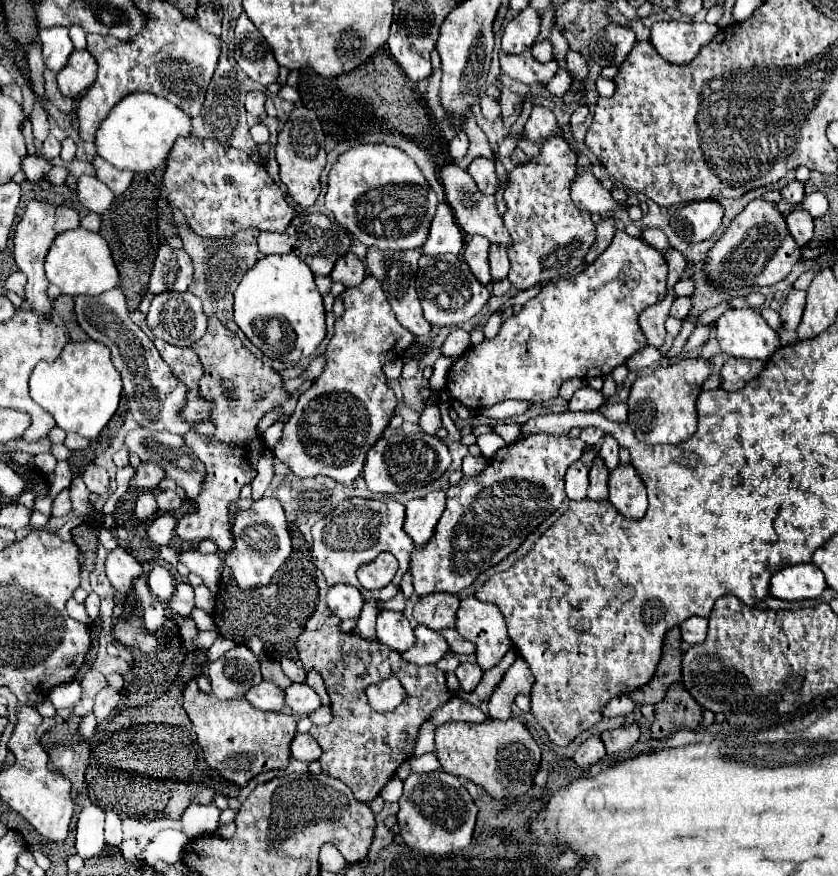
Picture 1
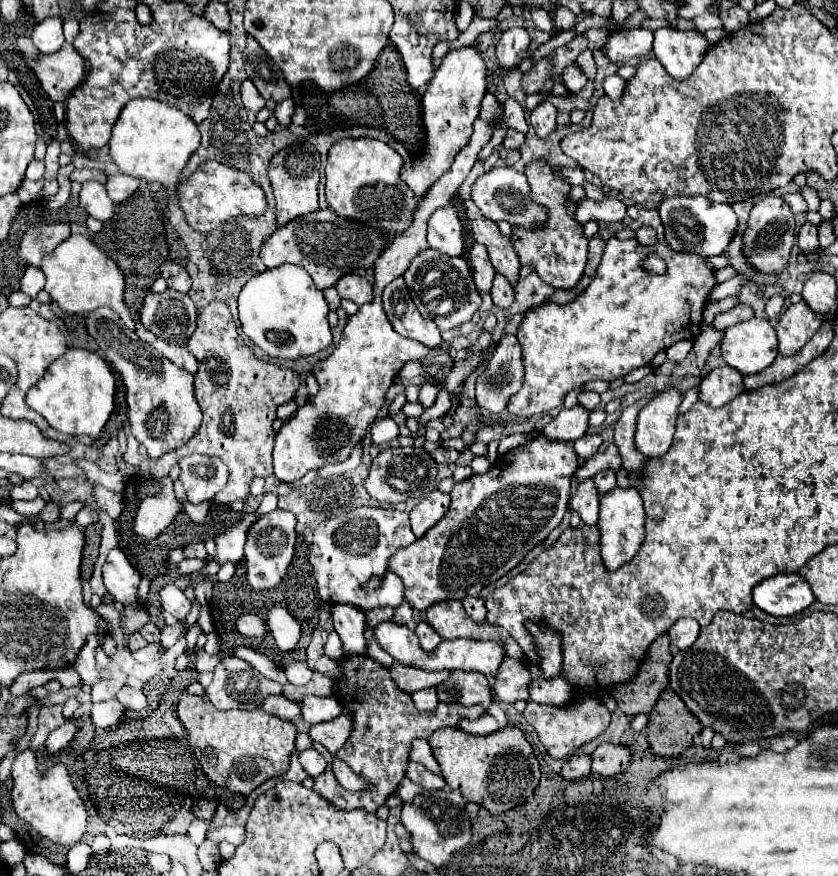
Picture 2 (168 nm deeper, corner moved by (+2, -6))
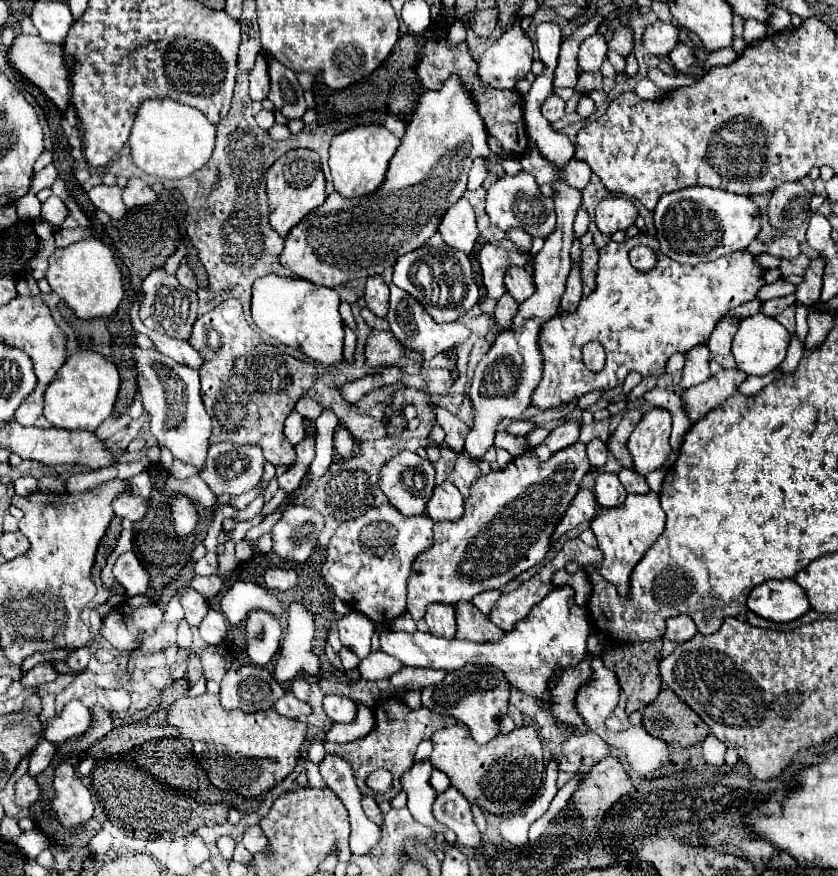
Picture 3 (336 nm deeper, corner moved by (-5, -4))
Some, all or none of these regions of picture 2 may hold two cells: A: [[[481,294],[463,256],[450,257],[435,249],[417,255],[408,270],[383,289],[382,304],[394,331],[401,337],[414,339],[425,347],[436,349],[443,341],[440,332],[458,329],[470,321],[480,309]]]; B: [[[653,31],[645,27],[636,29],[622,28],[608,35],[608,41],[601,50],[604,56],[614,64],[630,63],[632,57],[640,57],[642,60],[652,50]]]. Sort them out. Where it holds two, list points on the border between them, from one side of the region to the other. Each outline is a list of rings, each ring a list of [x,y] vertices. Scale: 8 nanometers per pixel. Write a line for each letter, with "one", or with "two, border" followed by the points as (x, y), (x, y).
A: two, border (403, 275), (411, 301), (417, 310), (426, 318), (431, 318), (441, 331)
B: one

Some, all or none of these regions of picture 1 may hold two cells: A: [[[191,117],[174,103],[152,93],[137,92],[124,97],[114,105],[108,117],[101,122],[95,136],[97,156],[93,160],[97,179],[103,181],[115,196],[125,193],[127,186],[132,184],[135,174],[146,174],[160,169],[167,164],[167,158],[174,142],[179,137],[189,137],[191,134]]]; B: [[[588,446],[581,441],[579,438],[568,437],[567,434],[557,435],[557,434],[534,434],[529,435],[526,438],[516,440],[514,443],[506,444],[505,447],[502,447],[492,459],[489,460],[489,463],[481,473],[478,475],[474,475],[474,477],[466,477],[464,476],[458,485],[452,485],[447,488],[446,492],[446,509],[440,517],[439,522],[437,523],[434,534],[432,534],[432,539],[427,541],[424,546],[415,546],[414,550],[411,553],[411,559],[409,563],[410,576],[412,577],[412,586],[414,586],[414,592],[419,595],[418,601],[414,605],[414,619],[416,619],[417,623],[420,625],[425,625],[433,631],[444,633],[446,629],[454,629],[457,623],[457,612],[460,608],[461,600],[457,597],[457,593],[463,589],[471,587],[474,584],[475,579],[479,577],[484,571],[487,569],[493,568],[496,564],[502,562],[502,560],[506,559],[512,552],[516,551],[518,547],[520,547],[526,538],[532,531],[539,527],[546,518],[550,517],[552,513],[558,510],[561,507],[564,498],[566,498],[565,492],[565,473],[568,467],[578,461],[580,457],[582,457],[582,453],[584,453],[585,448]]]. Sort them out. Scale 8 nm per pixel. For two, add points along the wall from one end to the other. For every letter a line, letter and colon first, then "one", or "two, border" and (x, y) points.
A: two, border (97, 156), (105, 158), (113, 166), (130, 170), (134, 174)
B: two, border (456, 594), (447, 591), (437, 591), (420, 597)

